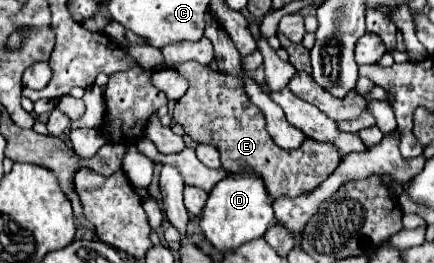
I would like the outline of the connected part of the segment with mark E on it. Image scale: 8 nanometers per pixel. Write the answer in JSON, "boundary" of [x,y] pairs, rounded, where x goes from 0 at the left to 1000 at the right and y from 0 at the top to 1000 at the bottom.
{"boundary":[[[422,236],[408,274],[435,304],[435,342],[417,365],[399,418],[399,456],[426,487],[454,548],[491,548],[505,586],[514,639],[537,662],[560,646],[606,677],[620,745],[689,745],[694,730],[721,722],[740,700],[781,624],[786,578],[772,548],[744,548],[707,525],[680,570],[652,570],[611,494],[606,433],[574,388],[555,312],[541,289],[509,281],[459,236]]]}

